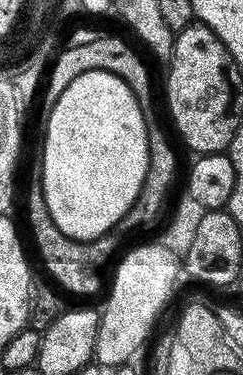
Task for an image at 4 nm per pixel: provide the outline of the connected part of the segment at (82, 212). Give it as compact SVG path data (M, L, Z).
M107 71L84 73L80 77L76 77L76 81L72 81L72 85L68 85L68 89L64 89L64 93L60 93L60 101L56 101L56 105L50 110L50 116L44 121L44 127L46 127L46 140L42 143L40 170L42 173L42 192L46 198L48 213L52 217L52 221L56 221L56 225L61 231L73 239L98 239L104 234L113 232L113 227L117 228L121 224L123 217L128 213L128 209L136 201L150 164L148 120L142 116L142 105L136 101L132 89L128 89L128 85L124 81L120 81L120 77L116 77Z

